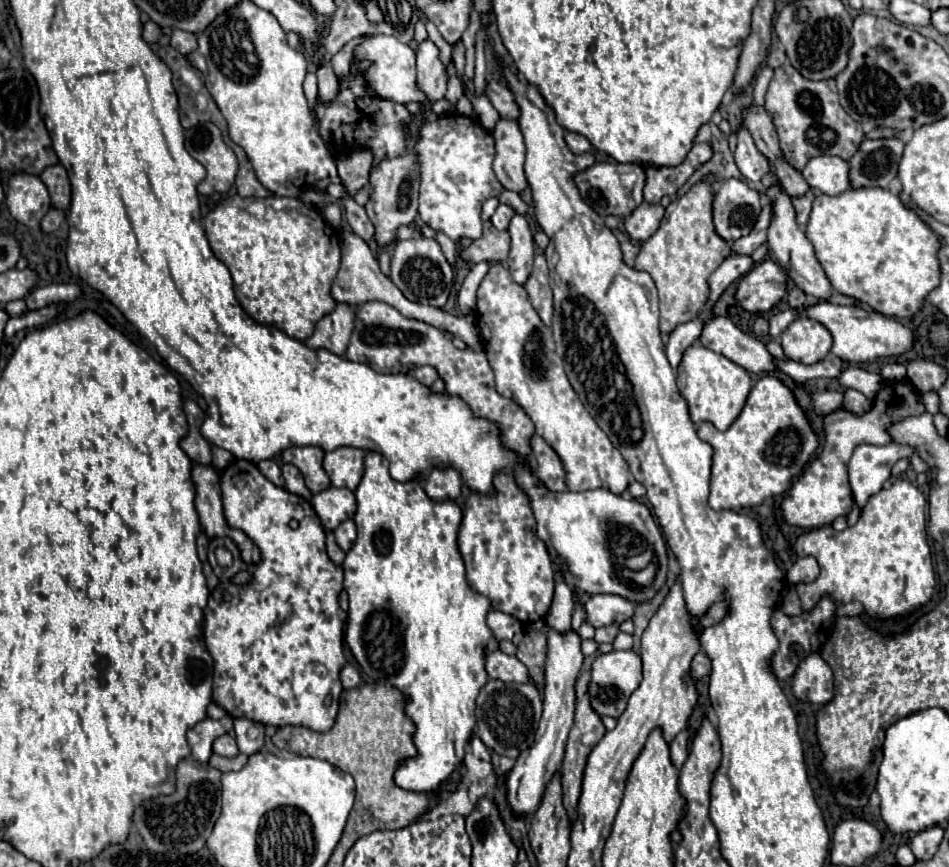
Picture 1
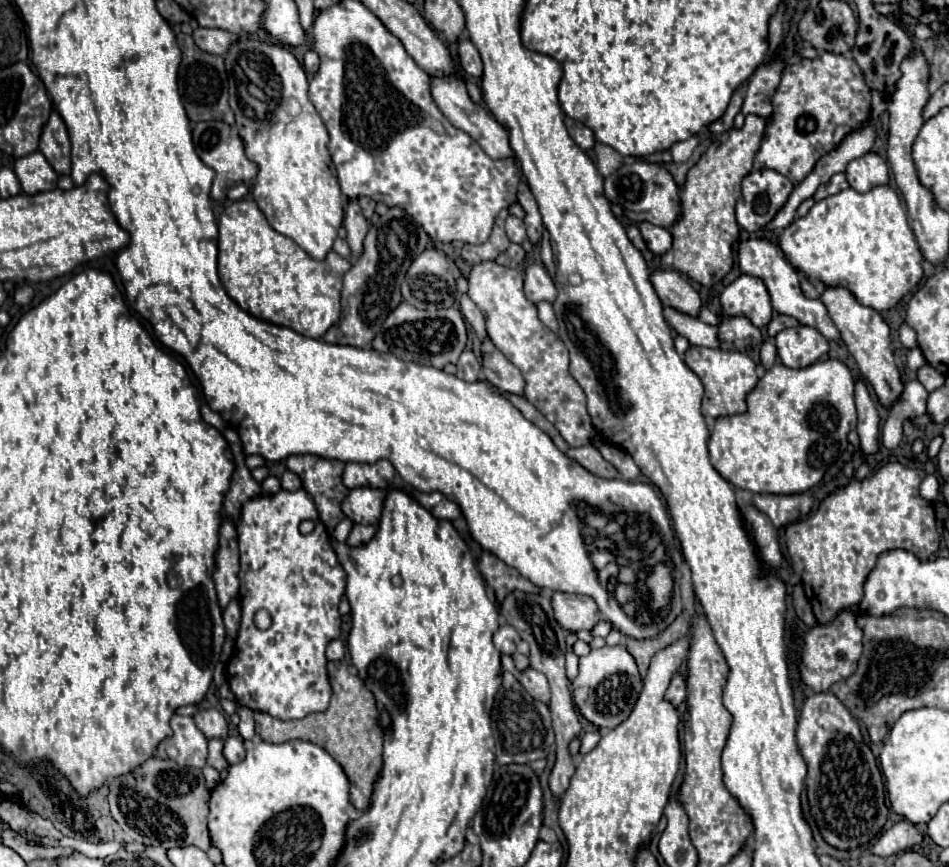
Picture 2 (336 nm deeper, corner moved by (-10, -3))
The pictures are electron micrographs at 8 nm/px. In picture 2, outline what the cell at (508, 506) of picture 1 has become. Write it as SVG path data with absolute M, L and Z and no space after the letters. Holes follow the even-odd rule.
M488 551L482 553L482 557L478 561L478 567L480 567L480 571L482 571L488 587L494 589L498 605L502 605L502 601L506 599L506 595L510 591L526 591L526 593L536 593L536 595L542 593L540 587L532 585L516 569L508 567L506 563L502 563L498 557L494 557Z

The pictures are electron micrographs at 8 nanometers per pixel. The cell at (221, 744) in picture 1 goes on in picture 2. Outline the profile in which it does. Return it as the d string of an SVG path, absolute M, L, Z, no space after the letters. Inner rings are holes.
M202 709L194 715L194 721L208 739L228 739L228 721L218 709Z

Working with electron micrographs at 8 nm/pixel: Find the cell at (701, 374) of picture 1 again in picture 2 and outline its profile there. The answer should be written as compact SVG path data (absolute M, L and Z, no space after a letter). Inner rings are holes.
M690 347L684 355L686 365L702 379L706 391L702 399L702 415L704 417L726 417L746 413L746 397L756 387L758 375L754 361L740 351L722 351L708 347Z

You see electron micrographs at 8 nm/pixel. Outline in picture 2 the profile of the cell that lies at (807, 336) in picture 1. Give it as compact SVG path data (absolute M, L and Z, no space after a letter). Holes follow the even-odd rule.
M814 327L784 329L776 335L776 349L786 367L802 369L828 353L828 341Z

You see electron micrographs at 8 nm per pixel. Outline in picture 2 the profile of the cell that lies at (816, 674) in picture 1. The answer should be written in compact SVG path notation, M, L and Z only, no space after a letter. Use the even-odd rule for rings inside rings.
M830 691L806 697L800 721L796 729L798 747L808 765L808 799L810 811L820 827L822 837L838 849L854 849L866 845L886 823L888 809L884 803L882 775L876 767L876 759L866 743L862 743L862 733L848 713L848 709ZM820 713L838 715L844 723L840 729L824 729L818 725Z

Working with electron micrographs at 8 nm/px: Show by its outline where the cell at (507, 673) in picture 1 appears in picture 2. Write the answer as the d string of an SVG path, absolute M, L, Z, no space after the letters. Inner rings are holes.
M528 667L526 671L520 671L516 679L526 687L526 691L528 691L536 701L542 701L542 703L548 703L548 701L550 701L548 679L546 679L546 675L542 675L540 671L534 671L534 669Z

